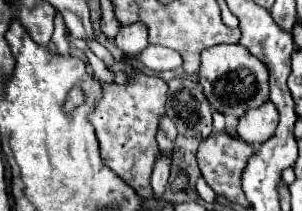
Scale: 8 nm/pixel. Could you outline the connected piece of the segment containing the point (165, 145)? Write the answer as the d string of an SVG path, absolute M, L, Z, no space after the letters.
M158 127L157 130L156 140L159 149L164 152L164 154L168 154L172 160L174 142L167 137L166 133L160 127Z

